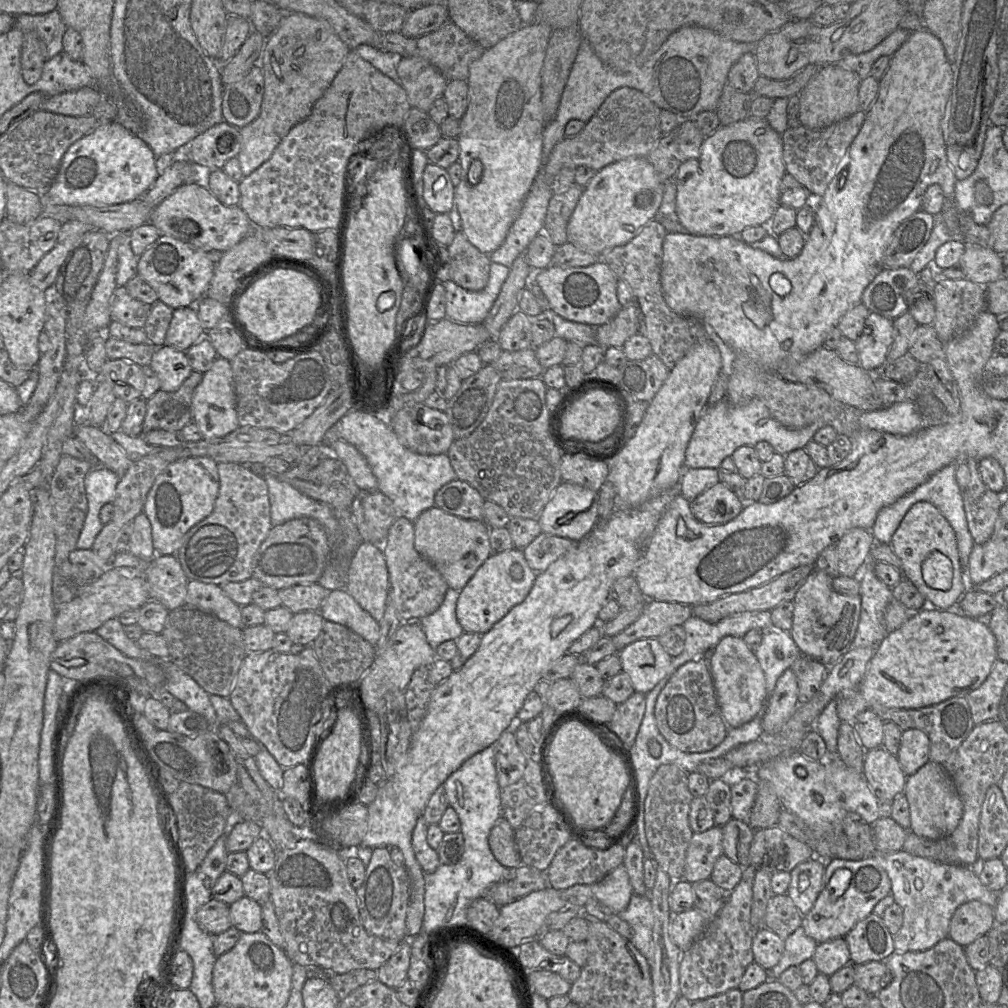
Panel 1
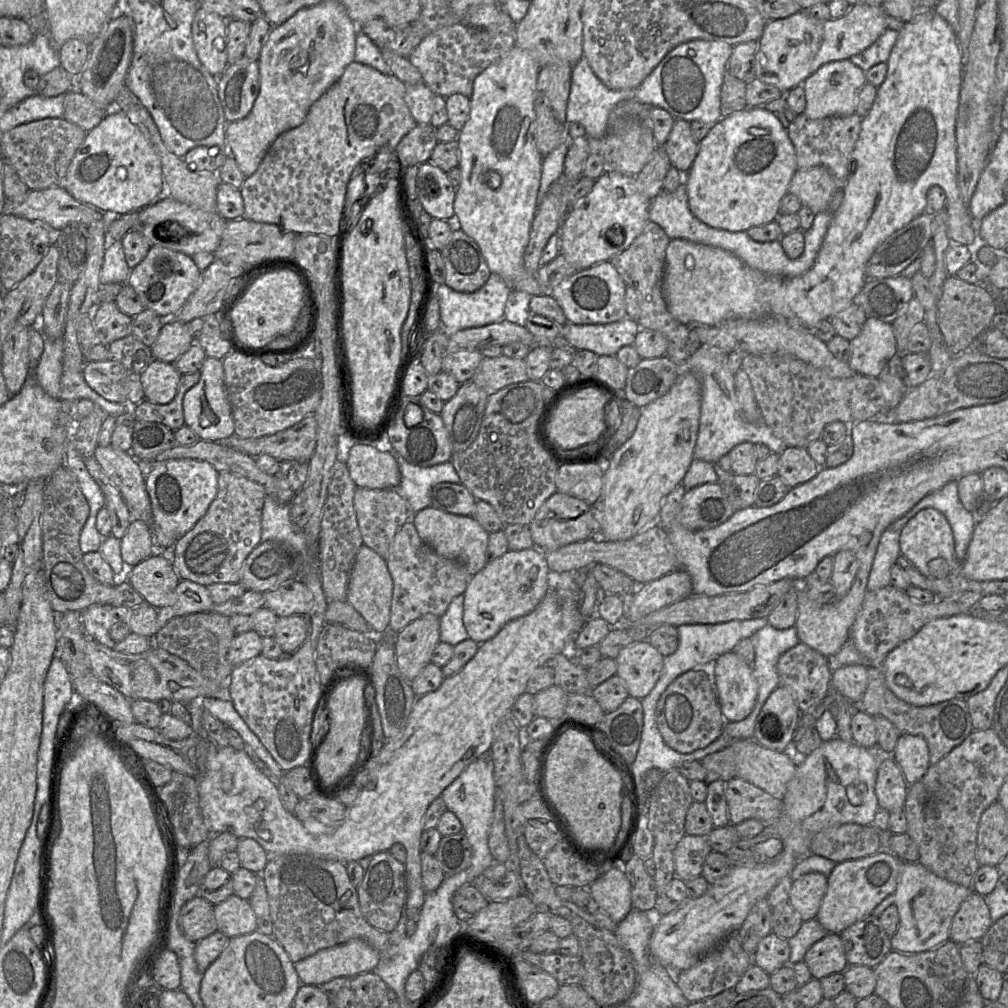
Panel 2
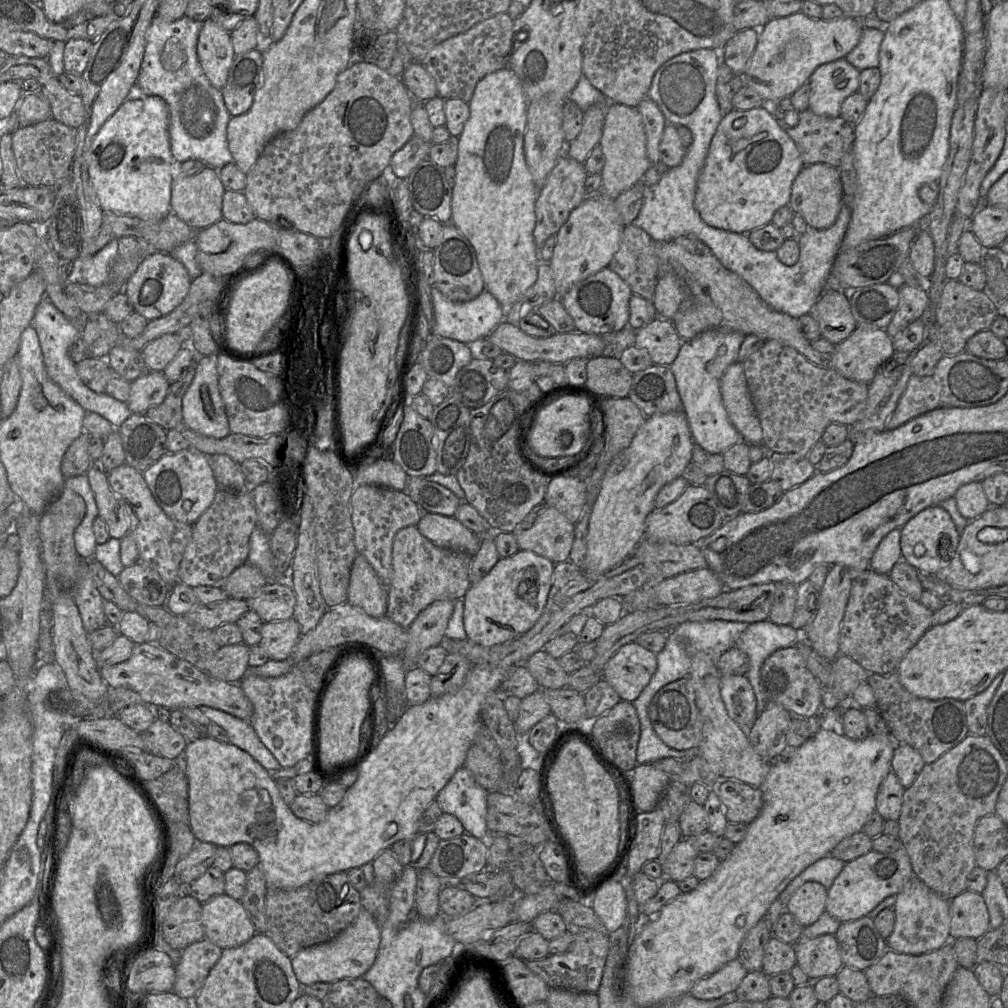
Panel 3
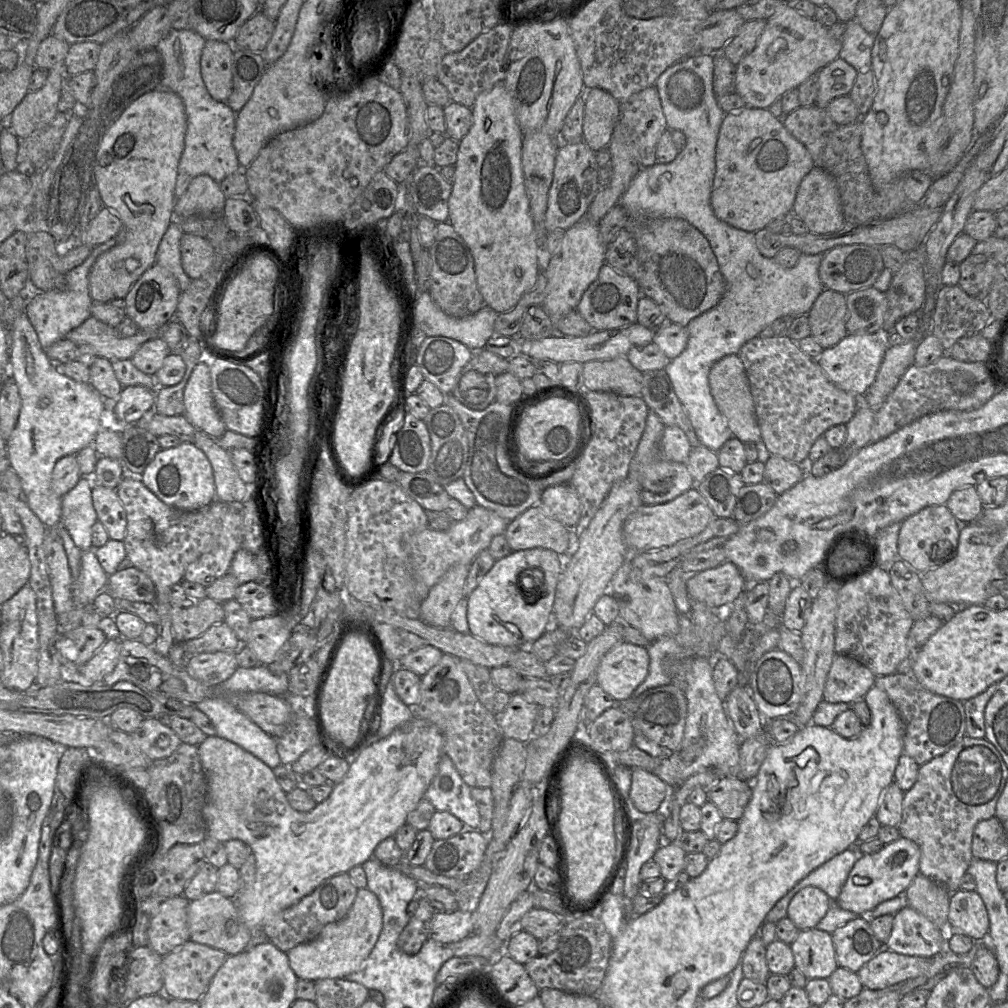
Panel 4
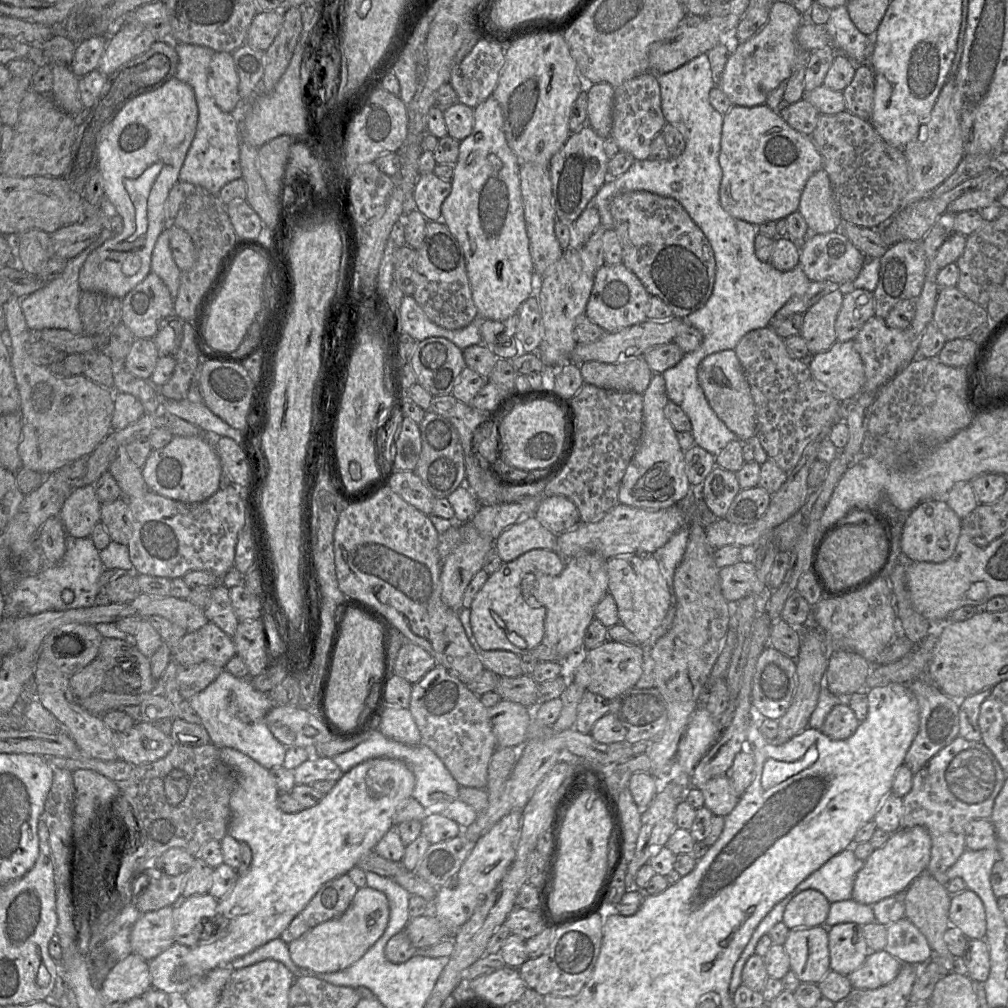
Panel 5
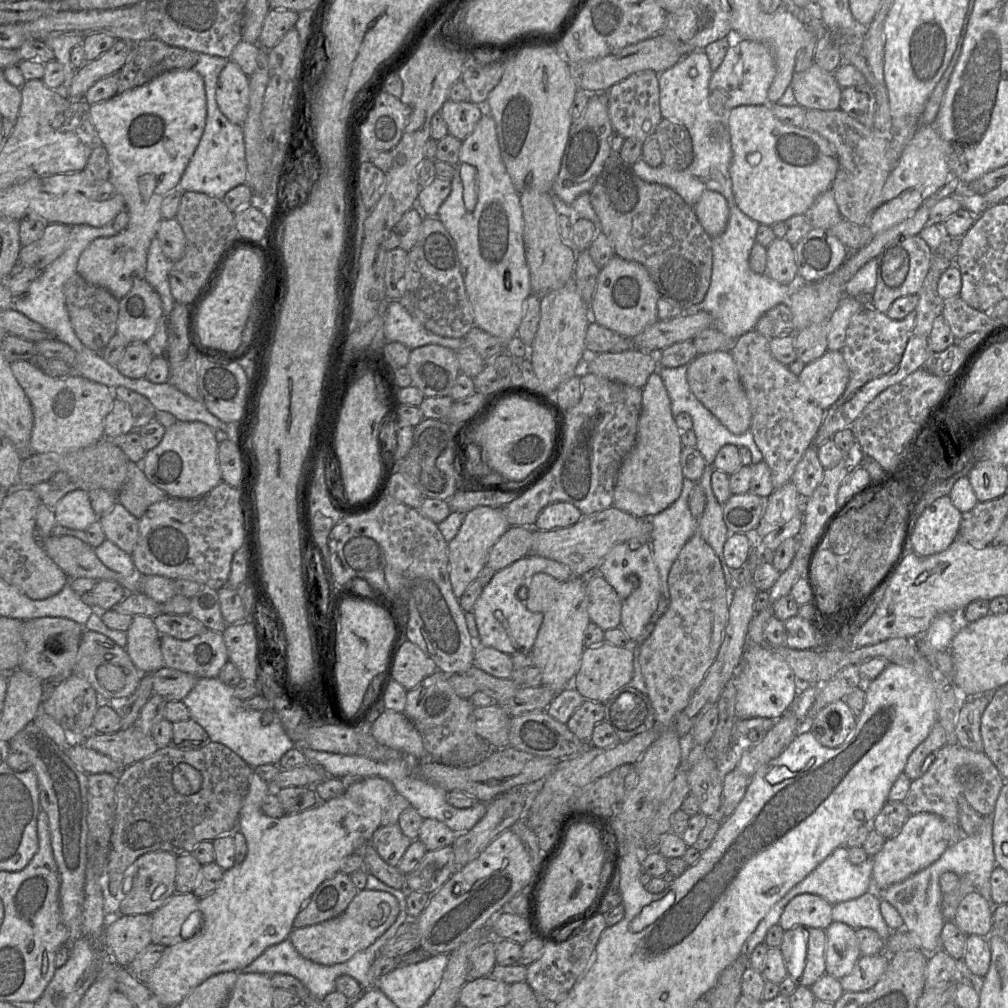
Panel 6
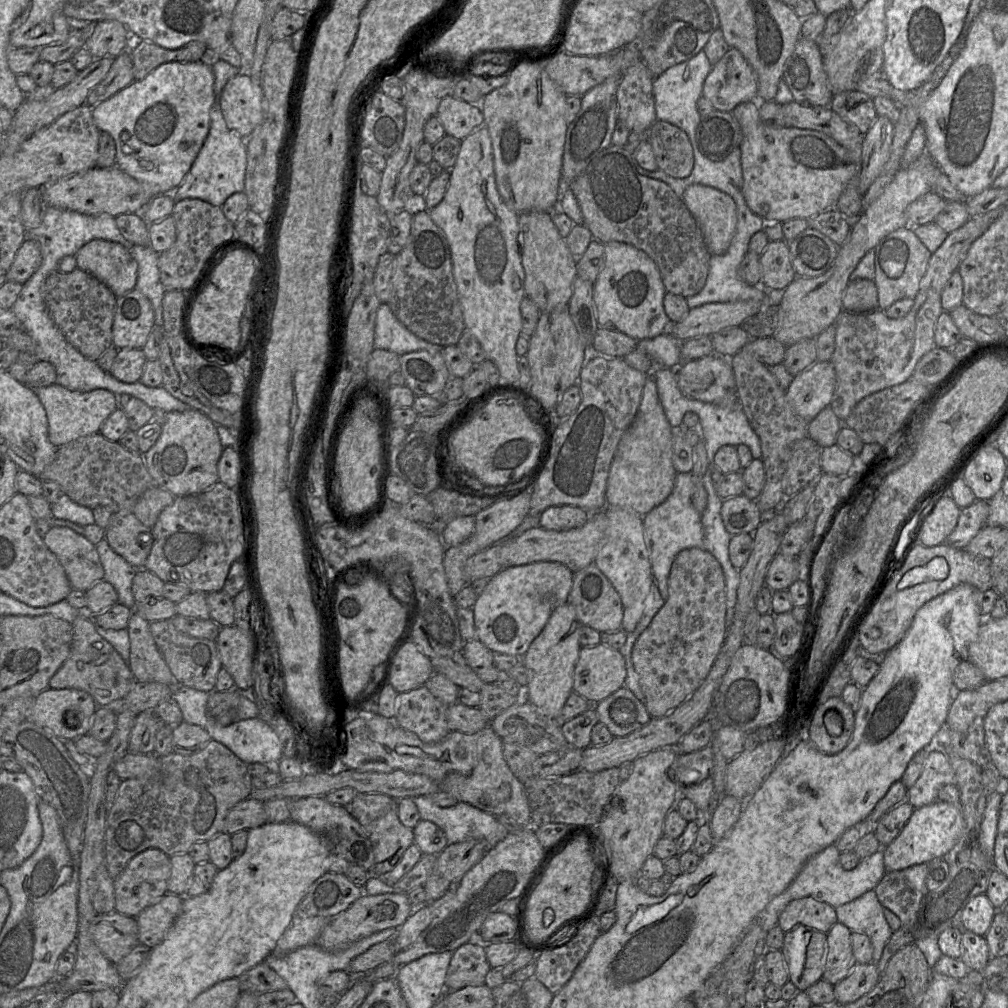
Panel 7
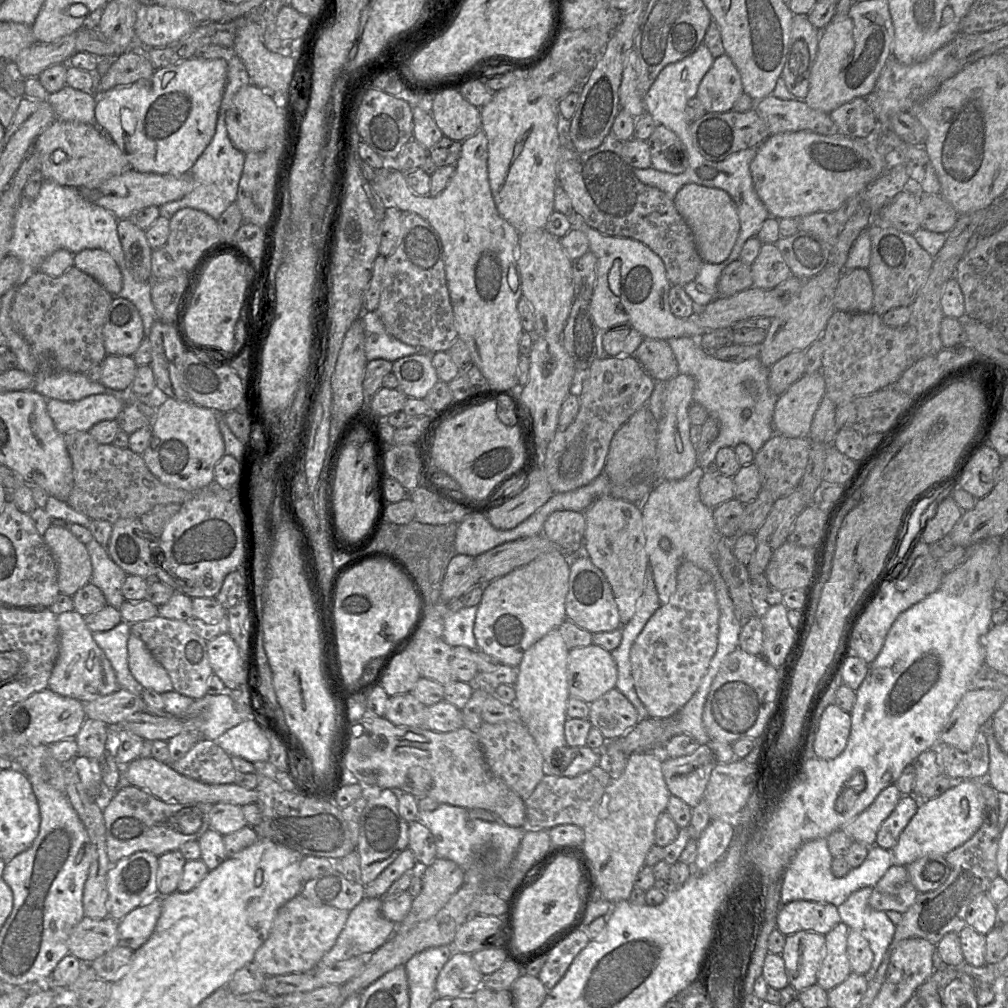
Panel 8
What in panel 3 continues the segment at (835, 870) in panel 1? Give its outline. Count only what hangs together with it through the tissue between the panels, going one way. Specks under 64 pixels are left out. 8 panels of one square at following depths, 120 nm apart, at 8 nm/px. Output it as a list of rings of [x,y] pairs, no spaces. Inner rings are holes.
[[[904,849],[890,853],[870,851],[845,864],[828,890],[826,912],[842,923],[868,916],[887,897],[898,895],[913,877],[911,861]]]

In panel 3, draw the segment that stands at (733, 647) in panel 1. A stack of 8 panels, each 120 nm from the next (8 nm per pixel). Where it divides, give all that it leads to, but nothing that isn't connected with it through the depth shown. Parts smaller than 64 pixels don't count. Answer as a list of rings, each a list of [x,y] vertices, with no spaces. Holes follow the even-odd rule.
[[[722,675],[720,694],[730,718],[744,729],[751,727],[758,714],[755,693],[748,678],[745,675]]]

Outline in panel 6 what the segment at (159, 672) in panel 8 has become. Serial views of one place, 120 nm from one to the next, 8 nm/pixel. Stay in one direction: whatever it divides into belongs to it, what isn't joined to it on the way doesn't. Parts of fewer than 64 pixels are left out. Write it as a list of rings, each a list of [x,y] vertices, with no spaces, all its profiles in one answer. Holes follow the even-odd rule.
[[[134,615],[126,635],[125,649],[140,672],[153,674],[165,667],[161,651],[161,634],[154,624],[153,617]]]

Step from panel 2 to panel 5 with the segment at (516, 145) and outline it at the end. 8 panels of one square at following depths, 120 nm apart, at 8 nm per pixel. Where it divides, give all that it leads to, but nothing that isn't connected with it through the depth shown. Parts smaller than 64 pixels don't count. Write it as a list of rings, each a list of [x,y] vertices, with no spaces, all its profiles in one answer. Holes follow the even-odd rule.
[[[490,96],[474,108],[473,130],[460,142],[452,190],[441,206],[441,221],[463,250],[472,299],[478,315],[497,321],[518,313],[521,305],[532,295],[534,275],[520,188],[520,161],[508,146],[503,124],[502,110],[494,97]]]

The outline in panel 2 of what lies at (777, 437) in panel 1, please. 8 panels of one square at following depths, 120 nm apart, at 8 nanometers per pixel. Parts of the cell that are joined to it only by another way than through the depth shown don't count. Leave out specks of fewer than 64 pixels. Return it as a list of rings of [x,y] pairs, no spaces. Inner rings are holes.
[[[701,346],[690,358],[688,358],[683,364],[679,365],[679,373],[691,372],[695,374],[702,385],[699,430],[693,452],[693,458],[710,463],[717,463],[723,455],[728,454],[736,445],[743,442],[750,442],[755,445],[764,444],[770,449],[771,453],[780,455],[786,446],[782,440],[773,434],[771,428],[765,424],[763,415],[762,422],[749,423],[744,419],[742,407],[736,396],[734,375],[728,368],[728,355],[728,353],[720,348]]]

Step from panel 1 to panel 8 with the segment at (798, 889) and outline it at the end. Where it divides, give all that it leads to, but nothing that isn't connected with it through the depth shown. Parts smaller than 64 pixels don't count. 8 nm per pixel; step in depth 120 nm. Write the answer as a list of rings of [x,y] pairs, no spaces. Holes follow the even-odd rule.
[[[797,900],[781,906],[776,927],[784,936],[802,930],[813,930],[826,935],[840,922],[838,907],[835,905]]]

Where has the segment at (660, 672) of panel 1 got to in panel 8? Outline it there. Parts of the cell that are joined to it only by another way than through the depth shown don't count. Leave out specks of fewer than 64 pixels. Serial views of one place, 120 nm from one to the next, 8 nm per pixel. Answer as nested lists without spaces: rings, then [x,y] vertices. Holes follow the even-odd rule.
[[[595,644],[570,649],[567,681],[571,697],[591,704],[616,688],[617,679],[618,669],[610,651]]]

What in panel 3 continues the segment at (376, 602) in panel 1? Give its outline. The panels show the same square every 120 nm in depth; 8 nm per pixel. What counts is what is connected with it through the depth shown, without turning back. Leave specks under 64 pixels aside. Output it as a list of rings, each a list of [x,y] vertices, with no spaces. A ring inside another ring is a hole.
[[[359,553],[351,567],[347,601],[360,607],[371,617],[386,616],[387,588],[372,565]]]

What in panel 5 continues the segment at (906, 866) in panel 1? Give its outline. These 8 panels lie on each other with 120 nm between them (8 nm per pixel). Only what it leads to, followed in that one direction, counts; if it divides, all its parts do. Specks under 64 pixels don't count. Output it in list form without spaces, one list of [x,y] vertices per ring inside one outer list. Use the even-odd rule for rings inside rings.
[[[906,917],[887,926],[885,951],[904,965],[924,966],[934,956],[926,937]]]

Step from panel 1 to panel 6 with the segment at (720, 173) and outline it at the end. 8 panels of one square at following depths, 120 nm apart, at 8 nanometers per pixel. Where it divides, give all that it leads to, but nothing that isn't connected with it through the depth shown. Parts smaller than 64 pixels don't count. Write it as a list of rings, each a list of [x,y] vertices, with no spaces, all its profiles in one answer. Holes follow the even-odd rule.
[[[769,104],[765,105],[743,105],[728,111],[726,114],[726,123],[729,130],[730,143],[732,149],[732,161],[729,168],[729,174],[732,180],[732,191],[738,208],[749,218],[757,221],[760,225],[771,226],[778,222],[785,222],[787,219],[796,215],[808,215],[808,212],[815,200],[824,192],[831,189],[838,170],[838,159],[830,143],[816,132],[805,128],[798,128],[783,124],[777,119]]]

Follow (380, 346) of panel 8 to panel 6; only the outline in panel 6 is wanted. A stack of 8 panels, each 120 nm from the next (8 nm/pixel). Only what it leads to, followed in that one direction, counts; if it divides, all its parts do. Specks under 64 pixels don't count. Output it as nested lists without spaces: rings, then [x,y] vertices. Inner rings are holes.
[[[399,300],[388,303],[384,336],[386,341],[400,342],[409,349],[437,344],[457,351],[465,343],[465,336],[463,338],[443,337],[426,330],[416,318],[408,313]]]

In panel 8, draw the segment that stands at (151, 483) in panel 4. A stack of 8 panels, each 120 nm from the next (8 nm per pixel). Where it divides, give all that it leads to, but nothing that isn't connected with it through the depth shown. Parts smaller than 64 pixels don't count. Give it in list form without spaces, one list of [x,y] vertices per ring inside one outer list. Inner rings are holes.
[[[161,396],[156,418],[152,421],[150,445],[142,457],[149,470],[165,485],[187,491],[200,491],[214,482],[216,464],[225,455],[225,445],[218,427],[219,415],[191,401]]]

